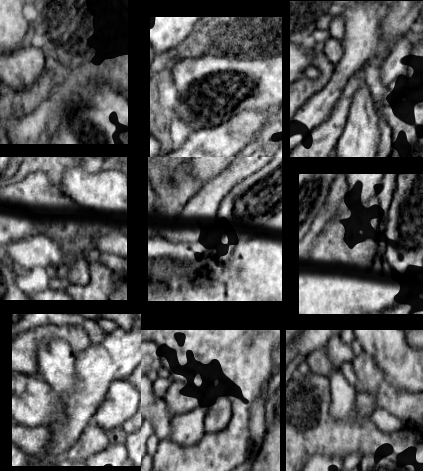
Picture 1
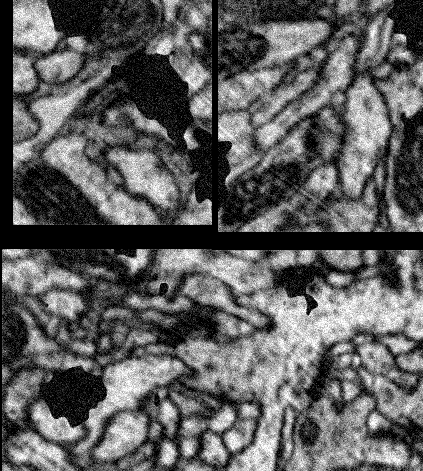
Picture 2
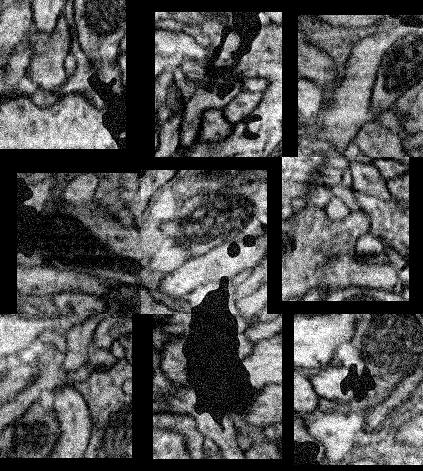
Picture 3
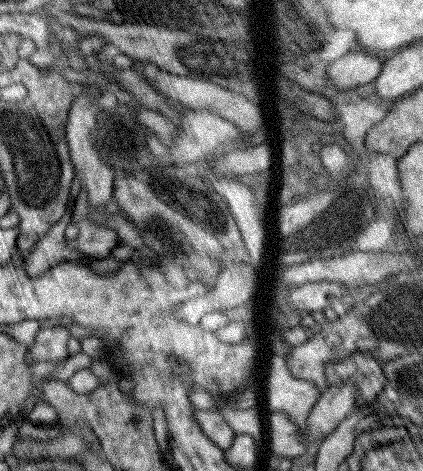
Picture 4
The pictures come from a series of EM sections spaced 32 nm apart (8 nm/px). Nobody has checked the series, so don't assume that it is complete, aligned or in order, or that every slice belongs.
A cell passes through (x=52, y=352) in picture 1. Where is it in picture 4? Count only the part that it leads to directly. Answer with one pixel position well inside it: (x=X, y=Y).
(x=328, y=412)

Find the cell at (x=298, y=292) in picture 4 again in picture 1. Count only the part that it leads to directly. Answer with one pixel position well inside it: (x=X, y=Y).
(x=35, y=252)

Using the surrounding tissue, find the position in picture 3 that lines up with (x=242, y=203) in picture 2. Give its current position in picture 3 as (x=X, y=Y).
(x=403, y=65)

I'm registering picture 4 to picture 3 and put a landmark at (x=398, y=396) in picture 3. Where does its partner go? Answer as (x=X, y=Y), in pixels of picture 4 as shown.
(x=289, y=89)

